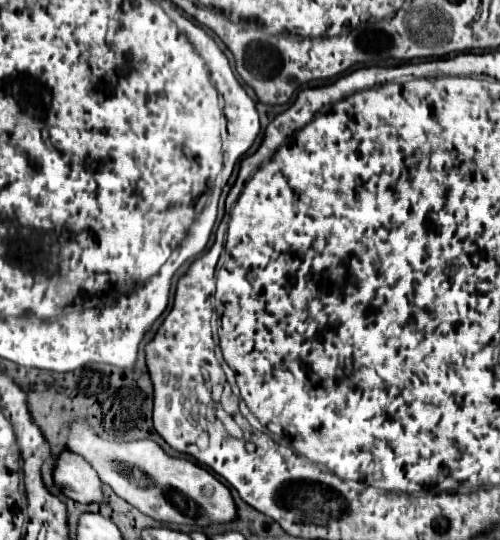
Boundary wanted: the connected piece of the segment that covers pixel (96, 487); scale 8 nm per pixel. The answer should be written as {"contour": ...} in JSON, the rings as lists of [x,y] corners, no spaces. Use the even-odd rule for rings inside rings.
{"contour":[[[62,452],[54,480],[62,488],[62,492],[82,504],[104,504],[106,496],[102,492],[102,480],[98,478],[96,470],[74,452]]]}

